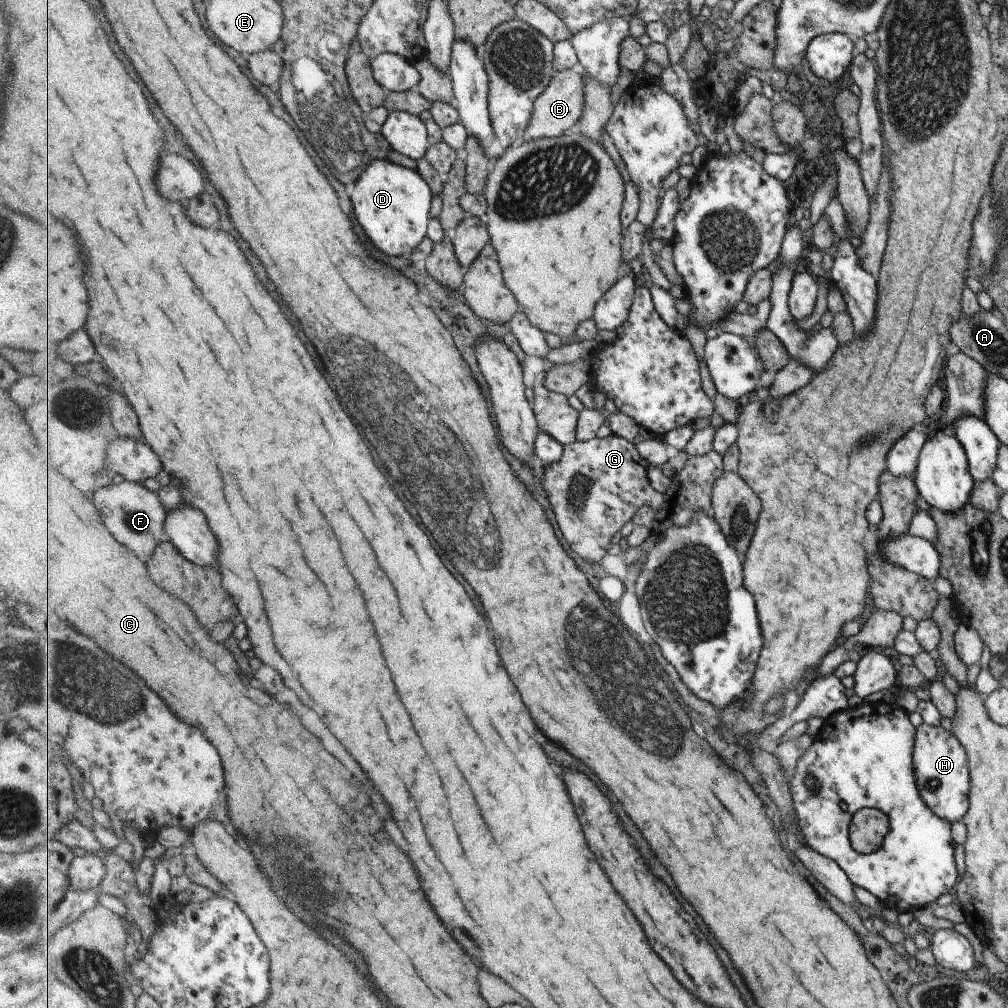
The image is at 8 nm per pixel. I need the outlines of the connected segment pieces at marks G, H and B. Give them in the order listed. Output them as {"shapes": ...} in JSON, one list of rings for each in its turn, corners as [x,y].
{"shapes":[[[[613,434],[567,445],[560,462],[545,466],[542,486],[549,492],[561,532],[579,556],[589,563],[601,562],[609,555],[613,536],[631,521],[639,508],[647,504],[657,512],[664,510],[668,498],[652,488],[649,467],[637,445]]],[[[921,724],[915,728],[915,740],[913,740],[913,776],[917,784],[917,792],[923,800],[923,804],[947,823],[961,820],[969,802],[969,770],[967,770],[967,756],[961,744],[950,731],[941,726],[927,726]]],[[[574,67],[557,71],[552,84],[549,84],[549,87],[543,92],[540,99],[536,101],[533,117],[529,122],[529,128],[525,130],[523,142],[555,138],[564,135],[571,128],[576,128],[577,124],[581,121],[581,116],[584,116],[586,103],[584,76],[581,76],[581,69]]]]}

